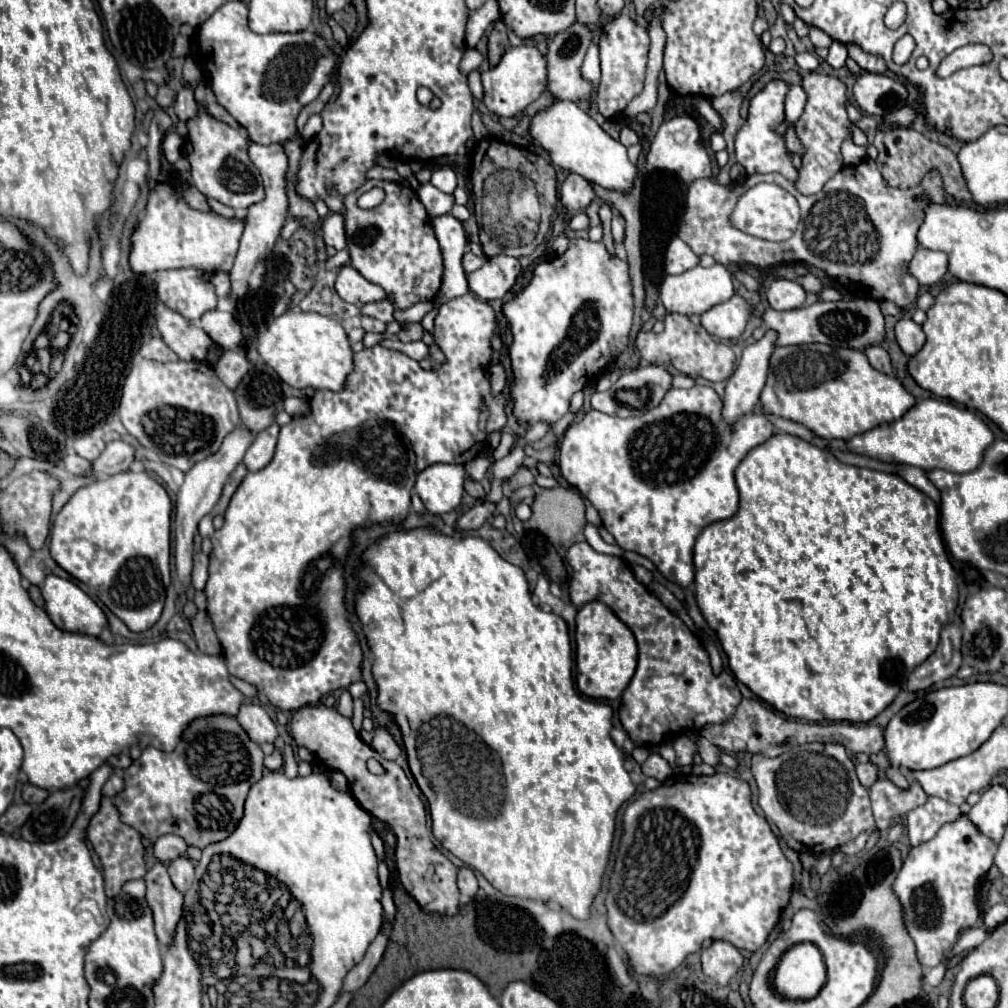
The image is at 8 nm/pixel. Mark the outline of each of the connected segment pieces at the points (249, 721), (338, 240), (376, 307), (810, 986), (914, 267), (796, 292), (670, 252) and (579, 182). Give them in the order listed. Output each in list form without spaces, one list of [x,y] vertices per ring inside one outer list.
[[[243,701],[243,705],[239,707],[239,713],[237,713],[237,721],[249,733],[249,737],[253,741],[257,741],[259,745],[265,741],[273,743],[277,737],[273,719],[267,715],[267,711],[259,703]]]
[[[329,213],[321,223],[321,239],[325,245],[335,249],[345,249],[345,227],[341,213]]]
[[[383,299],[383,301],[375,301],[375,303],[369,303],[369,305],[363,305],[361,307],[361,313],[369,315],[369,317],[375,317],[383,323],[391,323],[395,321],[393,319],[393,311],[395,311],[395,305],[389,301],[389,299]]]
[[[797,943],[789,947],[773,971],[771,985],[775,993],[781,993],[781,997],[789,997],[791,1001],[807,1001],[809,997],[815,997],[821,991],[821,985],[825,985],[825,961],[821,951],[813,943]]]
[[[919,247],[909,263],[909,273],[921,285],[933,285],[947,273],[947,257],[941,251],[929,251]]]
[[[775,277],[767,289],[767,299],[769,299],[769,305],[777,311],[797,309],[805,303],[807,291],[797,281]]]
[[[679,237],[671,239],[671,243],[665,251],[665,271],[669,275],[681,275],[687,269],[695,267],[697,261],[699,261],[699,257]]]
[[[577,173],[567,175],[567,179],[563,181],[559,189],[559,195],[561,195],[561,203],[565,205],[565,209],[585,209],[595,199],[593,185]]]

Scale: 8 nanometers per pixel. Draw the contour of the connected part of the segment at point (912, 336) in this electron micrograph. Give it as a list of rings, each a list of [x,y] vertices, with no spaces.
[[[899,319],[895,325],[895,337],[901,351],[909,357],[919,353],[925,345],[925,333],[917,323],[913,323],[913,319]]]

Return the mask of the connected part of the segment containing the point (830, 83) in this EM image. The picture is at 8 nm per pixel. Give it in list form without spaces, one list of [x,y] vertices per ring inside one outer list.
[[[809,73],[803,77],[801,87],[807,93],[807,103],[805,111],[795,123],[797,137],[805,147],[803,153],[803,165],[799,169],[799,179],[795,183],[797,191],[803,195],[813,195],[823,189],[823,185],[843,167],[843,157],[841,157],[841,145],[845,139],[852,136],[853,142],[859,146],[867,146],[868,139],[864,132],[857,133],[855,137],[851,134],[851,123],[845,111],[845,101],[847,101],[847,89],[845,85],[831,75],[825,73]]]

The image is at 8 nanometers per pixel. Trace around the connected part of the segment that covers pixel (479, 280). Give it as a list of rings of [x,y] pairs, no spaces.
[[[497,255],[497,257],[489,257],[481,269],[473,271],[467,277],[467,281],[469,281],[469,289],[479,299],[493,301],[493,299],[503,299],[511,291],[519,273],[521,273],[521,265],[515,257]]]

